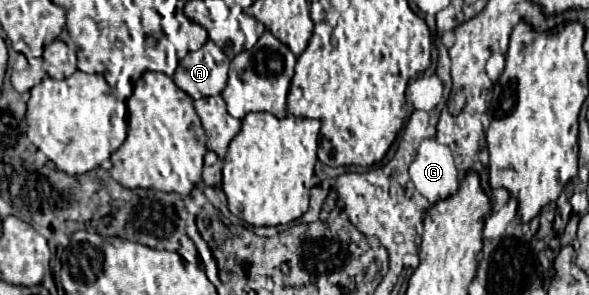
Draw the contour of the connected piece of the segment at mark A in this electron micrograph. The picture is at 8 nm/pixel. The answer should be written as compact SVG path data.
M211 40L203 50L189 52L177 66L173 80L191 98L217 96L227 84L231 60Z

